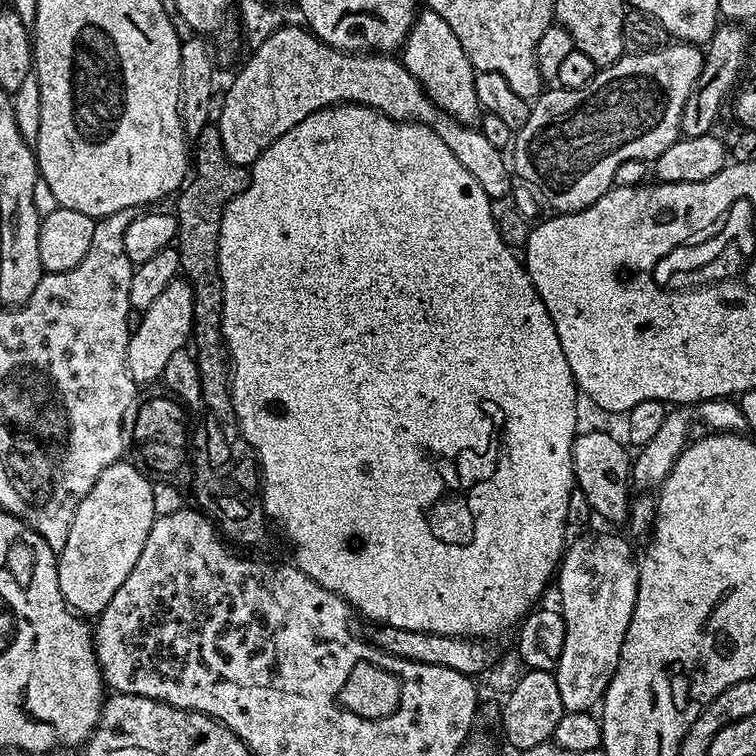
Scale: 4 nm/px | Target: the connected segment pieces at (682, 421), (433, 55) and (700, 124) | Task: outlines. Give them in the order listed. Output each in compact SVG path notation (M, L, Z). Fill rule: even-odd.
M732 398L704 400L701 404L673 407L658 429L658 434L654 434L654 438L650 438L650 442L646 442L646 446L635 453L632 461L632 483L637 489L652 488L652 490L656 490L664 483L674 462L689 443L688 431L692 428L692 419L696 419L700 424L705 424L708 427L705 429L717 432L743 433L748 427L739 403Z
M424 8L417 11L416 20L412 29L404 39L402 45L402 63L436 105L447 116L453 116L458 122L475 125L482 115L482 109L478 102L478 94L474 94L474 82L476 81L476 69L472 67L470 58L466 58L466 50L462 50L462 42L450 30L439 14L434 10Z
M724 22L717 27L716 32L703 49L704 65L702 74L698 74L698 82L692 87L690 98L686 98L686 110L682 110L680 131L685 136L707 136L713 131L716 119L724 108L724 99L733 95L737 87L736 79L740 76L744 64L748 60L750 41L743 27L739 24Z

